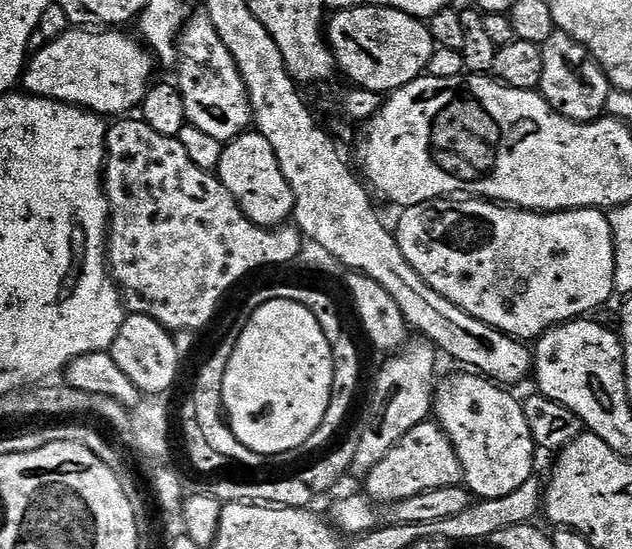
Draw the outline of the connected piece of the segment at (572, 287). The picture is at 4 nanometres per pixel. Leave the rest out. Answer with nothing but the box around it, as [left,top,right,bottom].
[395,199,615,343]

